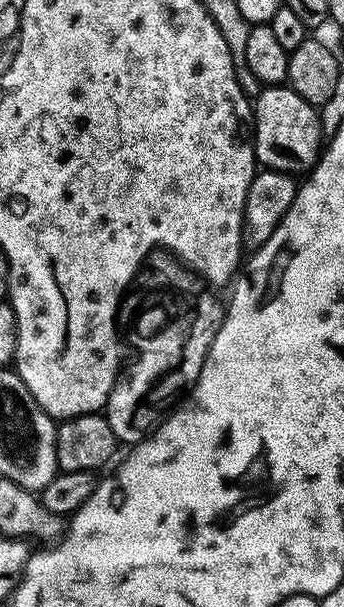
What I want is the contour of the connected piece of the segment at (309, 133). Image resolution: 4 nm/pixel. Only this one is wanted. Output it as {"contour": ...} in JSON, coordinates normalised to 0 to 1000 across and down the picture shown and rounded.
{"contour":[[[834,140],[759,142],[756,157],[738,163],[727,234],[744,249],[744,267],[782,282],[828,282],[860,292],[919,273],[936,247],[930,185],[904,176],[855,145]]]}

